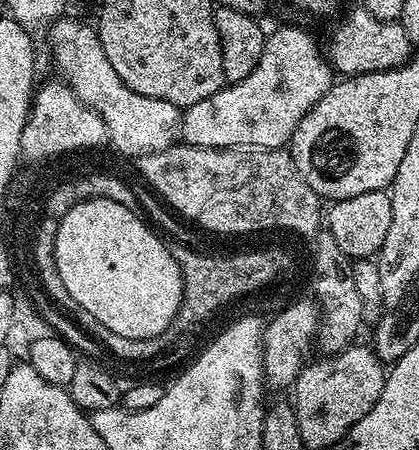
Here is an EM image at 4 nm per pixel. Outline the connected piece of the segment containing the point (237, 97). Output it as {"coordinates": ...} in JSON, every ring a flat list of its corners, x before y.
{"coordinates":[[283,25,263,42,261,59,245,79,219,89,209,99,182,110,178,136,182,144,206,149,256,145,281,149,296,127,333,84,333,70,321,45,295,25]]}

